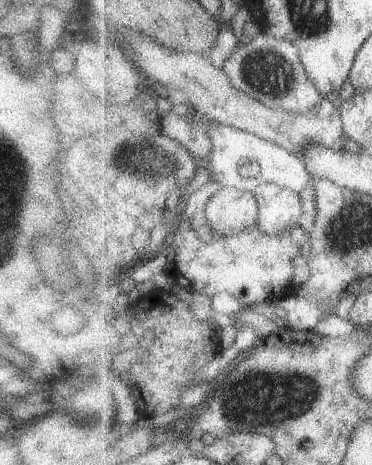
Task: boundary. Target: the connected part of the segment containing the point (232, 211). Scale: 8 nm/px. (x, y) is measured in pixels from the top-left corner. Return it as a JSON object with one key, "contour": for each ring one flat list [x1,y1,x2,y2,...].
{"contour":[[224,185,207,207,209,223,223,236,236,236,260,221,260,202,256,193]]}

